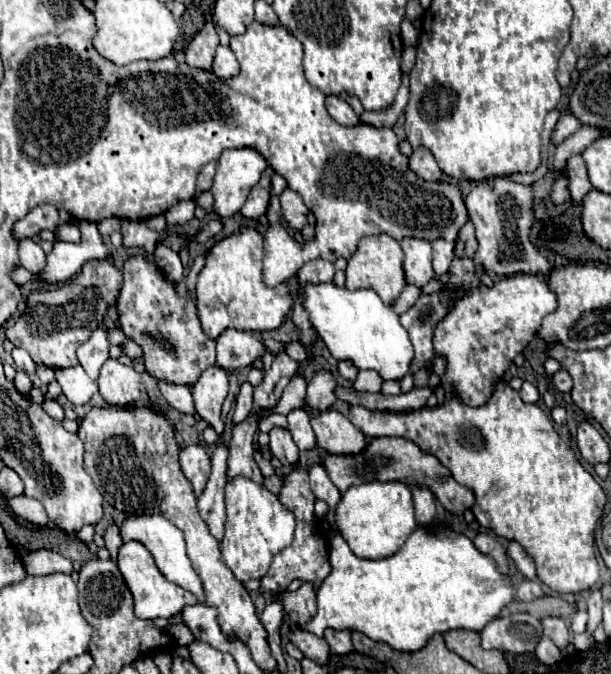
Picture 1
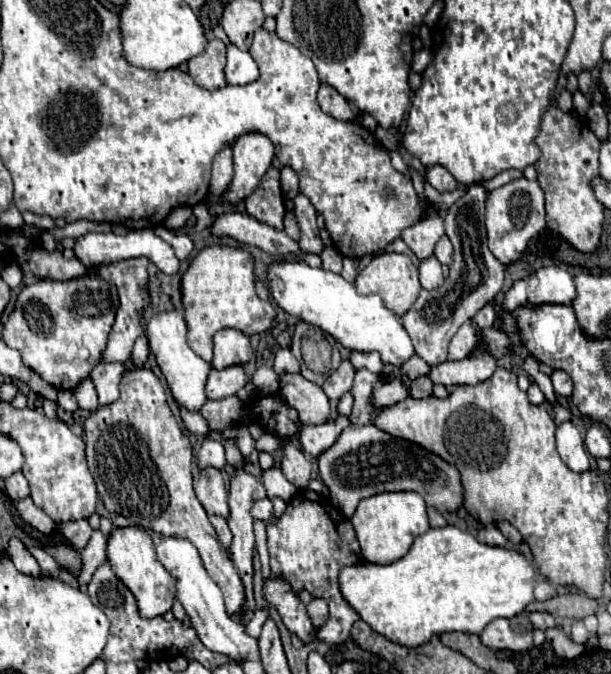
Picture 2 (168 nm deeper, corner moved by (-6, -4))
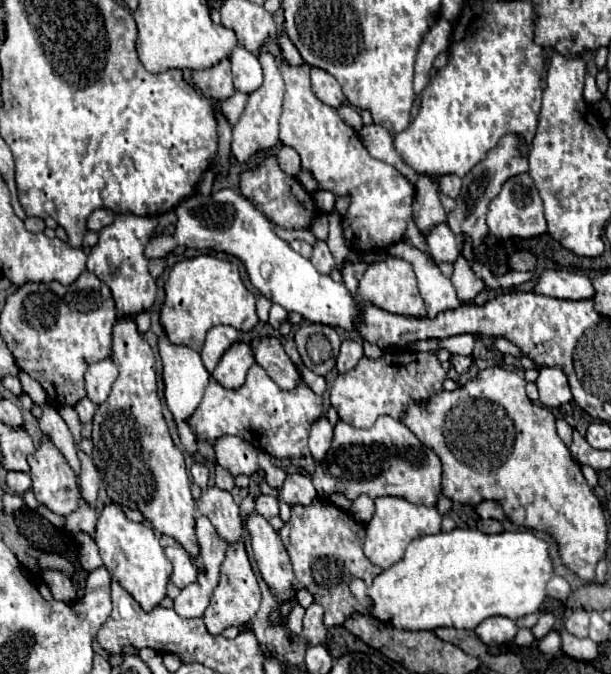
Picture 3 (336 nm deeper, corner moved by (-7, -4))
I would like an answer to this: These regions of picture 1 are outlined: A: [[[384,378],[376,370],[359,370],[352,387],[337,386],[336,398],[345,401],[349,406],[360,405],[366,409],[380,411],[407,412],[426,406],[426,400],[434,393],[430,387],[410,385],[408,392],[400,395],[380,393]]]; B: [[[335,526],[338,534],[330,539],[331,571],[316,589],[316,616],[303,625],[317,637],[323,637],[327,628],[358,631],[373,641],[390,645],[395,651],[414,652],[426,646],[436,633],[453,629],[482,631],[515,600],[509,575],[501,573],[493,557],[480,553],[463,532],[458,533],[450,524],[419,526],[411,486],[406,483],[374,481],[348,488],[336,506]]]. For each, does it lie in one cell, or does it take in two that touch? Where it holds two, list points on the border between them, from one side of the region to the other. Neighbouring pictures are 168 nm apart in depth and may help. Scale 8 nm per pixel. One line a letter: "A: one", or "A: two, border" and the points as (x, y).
A: two, border (351, 387), (358, 391), (378, 392)
B: two, border (418, 525), (396, 552), (377, 559), (357, 556), (347, 546), (338, 532)

